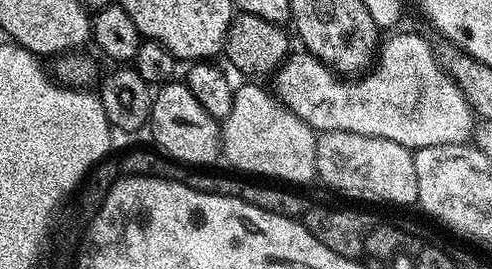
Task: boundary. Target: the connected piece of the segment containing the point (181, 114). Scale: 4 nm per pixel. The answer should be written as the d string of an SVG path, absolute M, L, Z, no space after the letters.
M170 82L156 89L149 124L153 128L154 142L173 160L182 160L185 164L213 164L222 155L221 124L199 106L195 94L191 94L184 82Z

